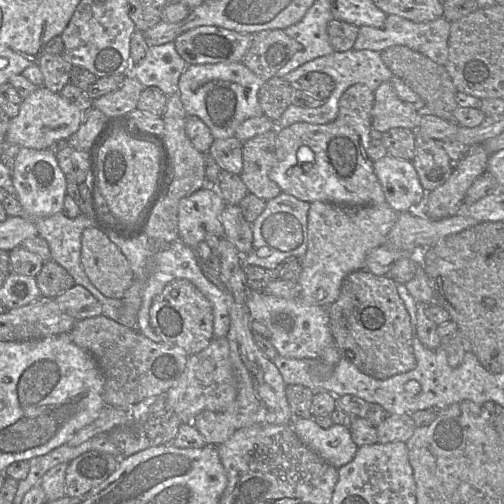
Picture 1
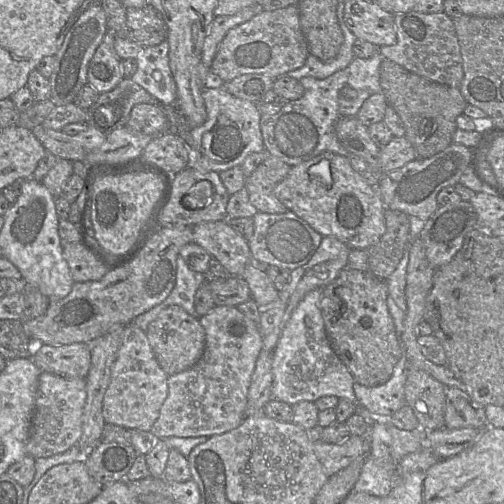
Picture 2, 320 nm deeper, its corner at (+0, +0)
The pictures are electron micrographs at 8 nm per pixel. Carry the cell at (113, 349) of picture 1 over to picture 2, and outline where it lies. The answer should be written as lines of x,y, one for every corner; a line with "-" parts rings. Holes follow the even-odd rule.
87,343
63,346
44,344
28,358
41,372
68,379
86,379
91,365
91,350

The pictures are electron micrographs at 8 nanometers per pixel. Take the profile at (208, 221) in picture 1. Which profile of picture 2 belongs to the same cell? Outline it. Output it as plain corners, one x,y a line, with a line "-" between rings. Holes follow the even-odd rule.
228,220
204,222
193,226
192,242
204,248
218,260
231,276
242,276
245,267
253,262
248,241
236,232

